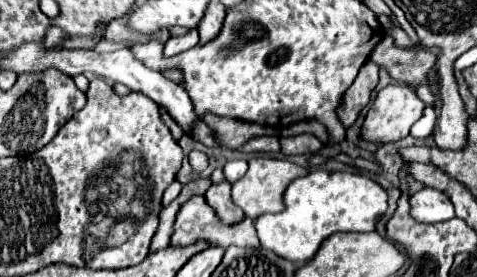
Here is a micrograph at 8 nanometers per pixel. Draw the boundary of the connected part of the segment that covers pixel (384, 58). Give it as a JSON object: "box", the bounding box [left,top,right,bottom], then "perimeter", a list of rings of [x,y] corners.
{"box":[371,34,435,84],"perimeter":[[[387,34],[371,52],[371,60],[399,82],[425,84],[427,72],[433,70],[435,54],[431,54],[425,46],[401,48],[395,44],[393,36]]]}

